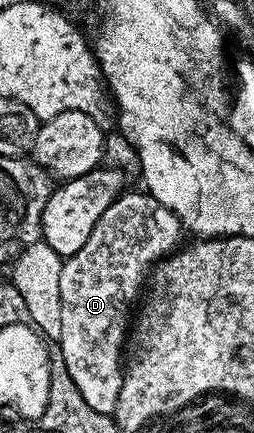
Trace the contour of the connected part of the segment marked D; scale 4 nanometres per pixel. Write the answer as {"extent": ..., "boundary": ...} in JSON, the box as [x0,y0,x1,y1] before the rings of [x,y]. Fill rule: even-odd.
{"extent":[59,192,183,414],"boundary":[[[122,192],[121,196],[99,215],[99,223],[91,231],[87,243],[75,251],[75,255],[64,258],[59,275],[59,299],[63,303],[63,323],[59,348],[63,363],[67,365],[67,375],[75,379],[79,395],[87,402],[87,407],[100,413],[113,414],[119,399],[123,376],[123,350],[127,345],[127,334],[131,329],[131,318],[135,306],[142,296],[147,278],[157,262],[176,253],[182,244],[183,226],[177,214],[171,212],[163,203],[159,203],[148,192]]]}

